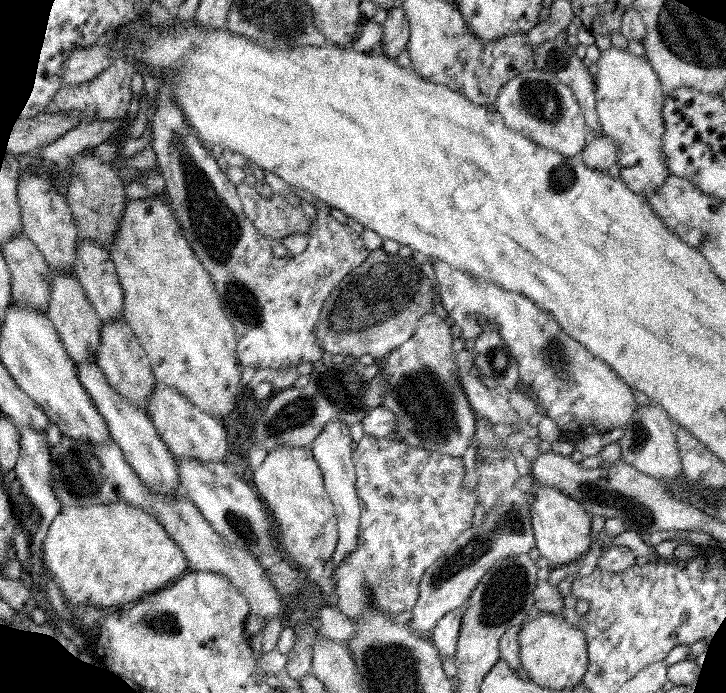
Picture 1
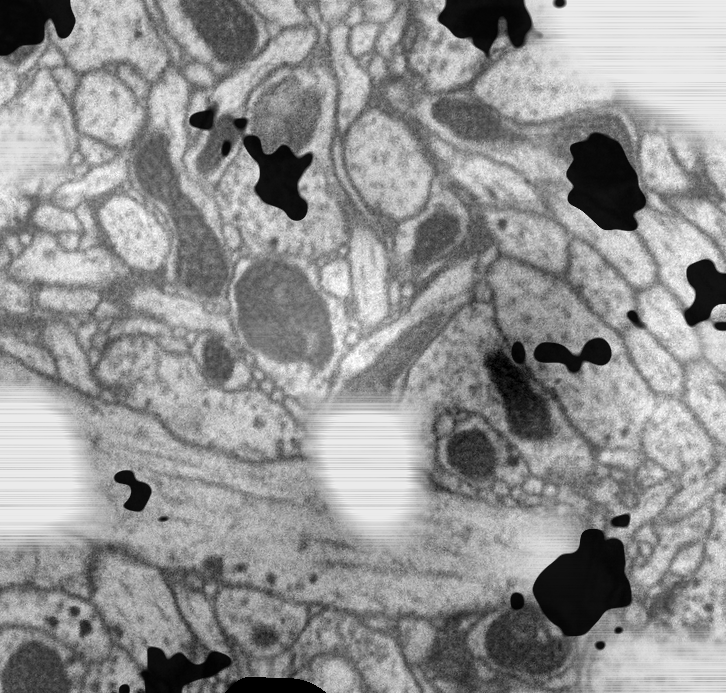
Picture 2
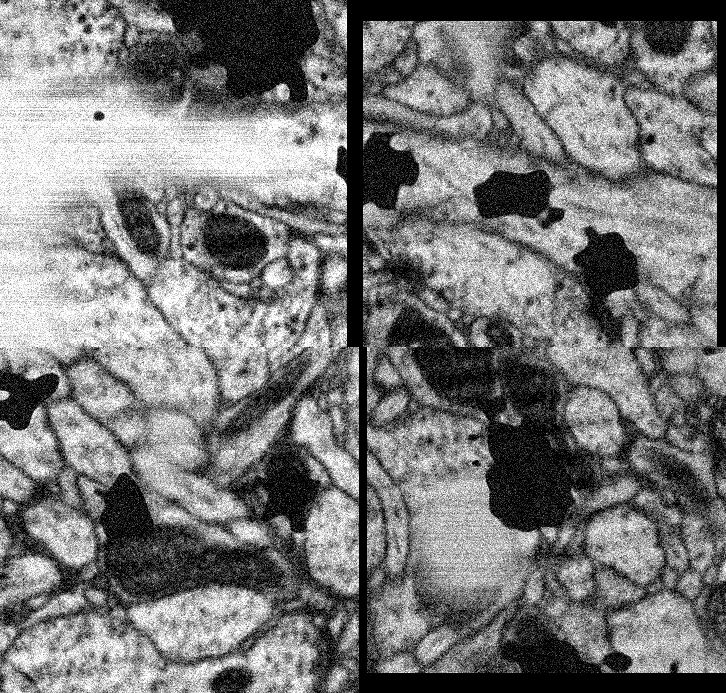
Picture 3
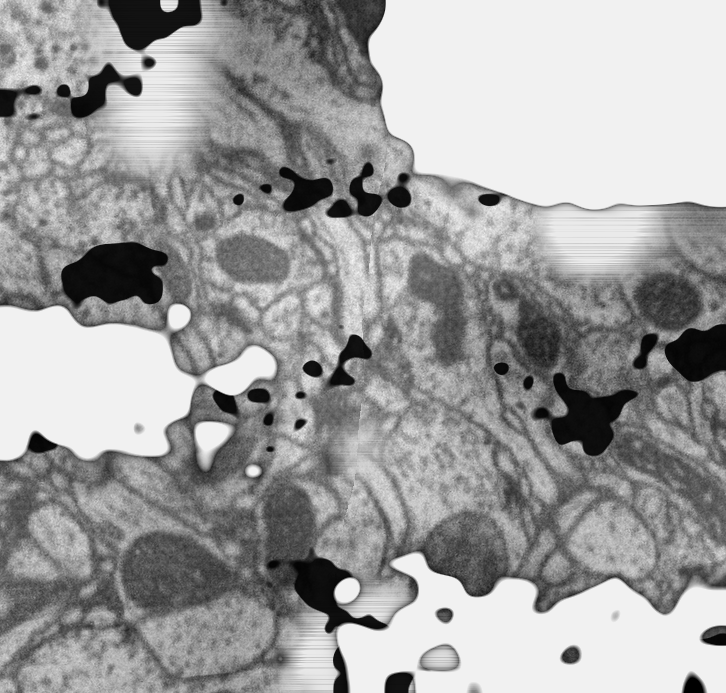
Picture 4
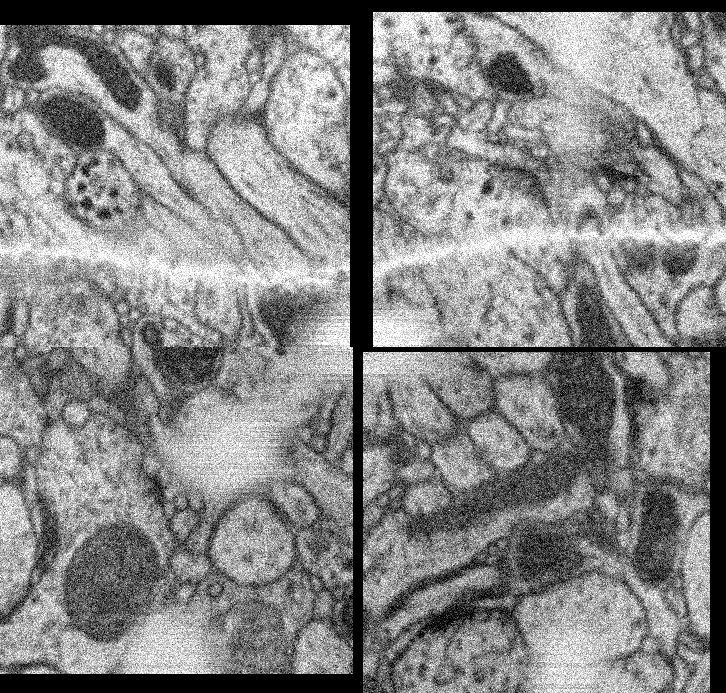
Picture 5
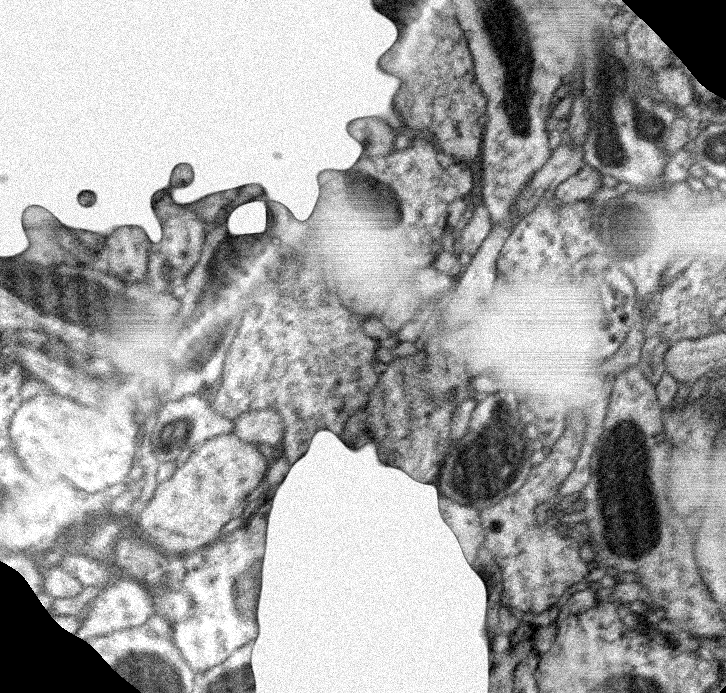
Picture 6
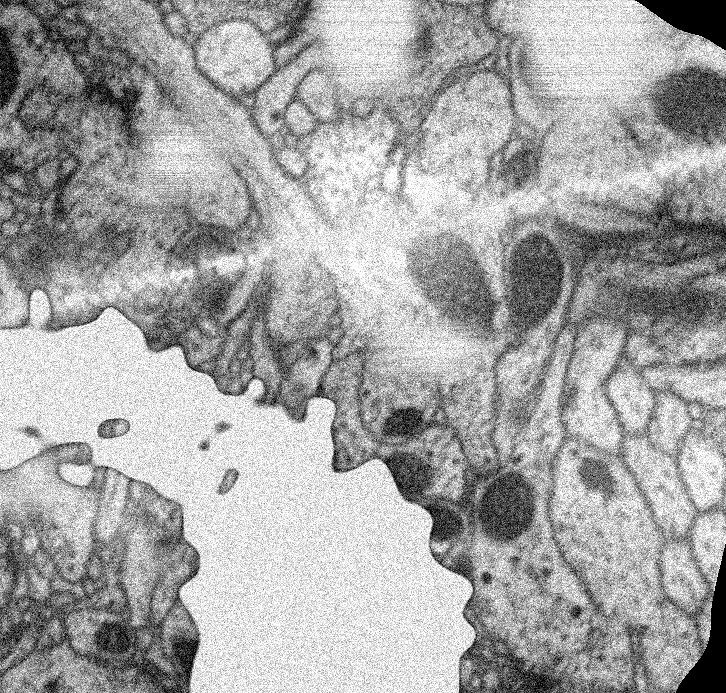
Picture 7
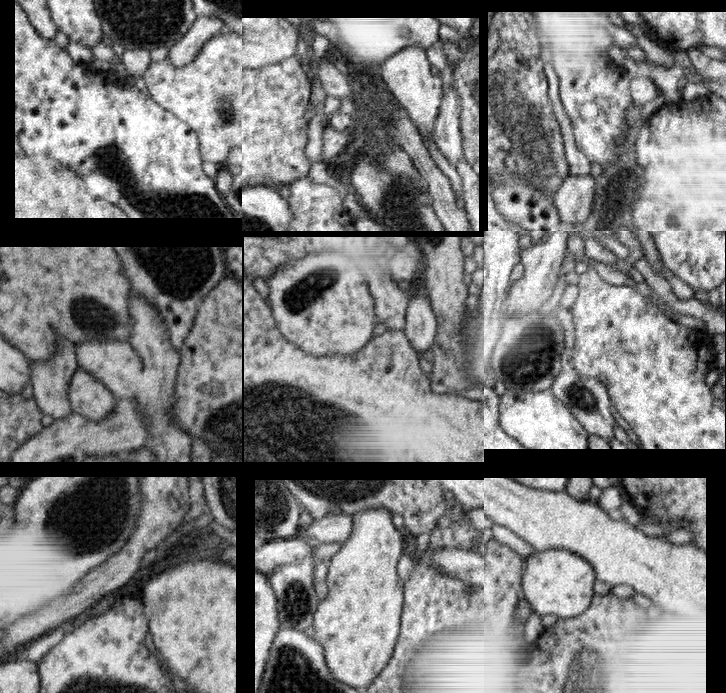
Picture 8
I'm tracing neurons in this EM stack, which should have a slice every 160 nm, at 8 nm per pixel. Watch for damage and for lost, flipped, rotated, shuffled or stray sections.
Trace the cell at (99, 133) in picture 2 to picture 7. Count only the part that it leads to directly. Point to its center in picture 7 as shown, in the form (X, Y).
(237, 57)

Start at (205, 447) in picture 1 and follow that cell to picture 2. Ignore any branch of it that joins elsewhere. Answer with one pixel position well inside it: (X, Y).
(537, 239)

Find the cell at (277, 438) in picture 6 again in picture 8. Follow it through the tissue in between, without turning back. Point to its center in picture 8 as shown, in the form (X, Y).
(335, 529)

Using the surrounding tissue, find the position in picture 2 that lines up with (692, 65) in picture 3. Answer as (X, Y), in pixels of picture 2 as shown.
(4, 624)

